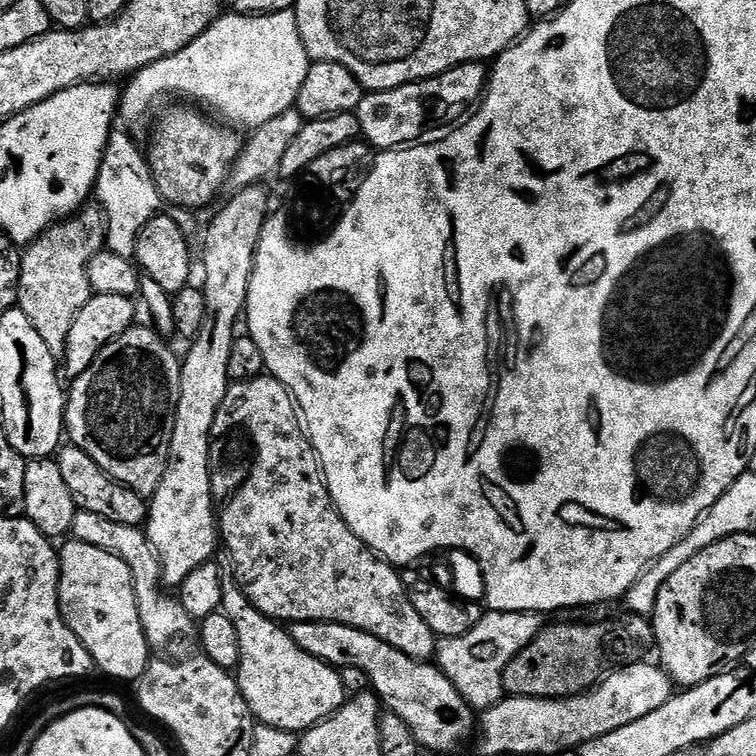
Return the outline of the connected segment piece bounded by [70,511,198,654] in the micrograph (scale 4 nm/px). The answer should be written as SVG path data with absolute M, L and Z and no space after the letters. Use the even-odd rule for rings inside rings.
M77 511L70 536L78 542L86 542L86 546L98 546L98 550L106 550L122 558L126 566L130 566L132 585L138 602L138 618L142 618L142 630L146 634L148 647L153 653L167 653L164 651L171 644L184 644L188 636L197 635L197 621L193 620L190 614L186 614L186 610L175 595L165 591L160 559L154 546L148 541L148 533L143 527L122 526L122 522L110 522L110 518L102 518L102 514Z

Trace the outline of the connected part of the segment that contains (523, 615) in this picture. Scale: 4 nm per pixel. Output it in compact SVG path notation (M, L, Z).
M485 611L483 618L478 622L478 626L474 626L474 630L469 630L467 634L462 634L458 638L439 641L434 657L435 663L444 671L446 678L450 678L450 682L458 690L458 694L462 694L462 698L471 708L474 710L493 708L499 700L505 699L506 696L504 690L506 666L543 630L545 623L545 617L538 612Z

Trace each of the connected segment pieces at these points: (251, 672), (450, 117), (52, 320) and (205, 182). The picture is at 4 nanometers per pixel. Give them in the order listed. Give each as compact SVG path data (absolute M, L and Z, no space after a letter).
M231 570L222 571L224 583L224 607L222 611L228 615L230 622L234 622L234 630L238 630L238 646L242 646L240 667L235 669L234 675L240 684L242 694L250 706L253 717L261 724L269 724L278 730L290 730L303 734L330 714L334 714L344 705L346 689L340 672L332 665L306 654L298 642L294 642L291 631L262 614L248 600L248 596L236 583L236 574Z
M477 62L451 68L440 76L398 86L394 90L368 92L355 111L360 123L361 137L373 149L391 152L394 148L411 146L441 130L451 129L472 115L484 98L489 79L489 69L483 63Z
M85 206L75 216L59 221L23 249L20 258L20 285L16 303L30 318L30 326L38 330L38 338L46 342L50 354L62 358L66 354L66 338L74 326L74 318L90 302L93 290L90 282L91 260L105 251L108 223L99 206Z
M184 107L188 108L172 108L161 118L152 136L152 150L146 155L161 201L173 204L176 210L197 210L206 207L224 184L226 188L242 147L242 136L235 127L217 122L199 107Z

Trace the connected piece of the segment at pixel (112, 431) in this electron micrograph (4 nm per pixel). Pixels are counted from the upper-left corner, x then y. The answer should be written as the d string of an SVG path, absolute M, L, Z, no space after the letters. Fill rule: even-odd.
M133 326L127 328L121 336L111 340L100 351L98 358L94 358L94 362L90 362L88 369L71 381L72 389L69 387L66 392L64 423L66 425L67 439L75 447L86 450L86 454L90 454L90 458L94 458L94 462L98 462L98 466L102 466L102 470L106 474L110 474L118 483L126 485L127 488L134 490L140 496L151 498L158 490L158 482L162 482L162 474L166 474L166 462L170 454L170 438L174 434L174 418L176 417L176 407L180 401L180 365L182 360L179 355L176 357L172 353L171 346L167 344L169 341L163 335L159 334L154 327L140 327Z

